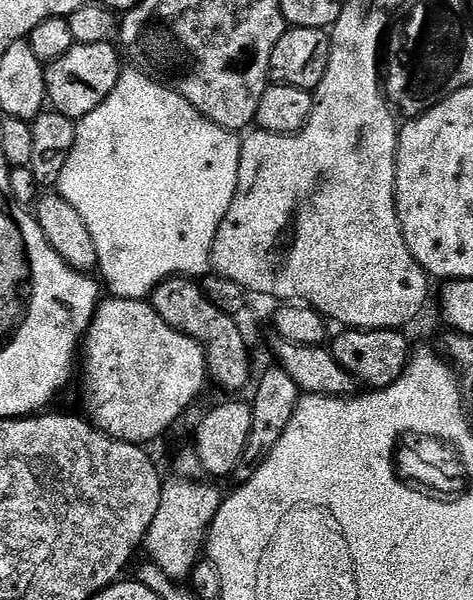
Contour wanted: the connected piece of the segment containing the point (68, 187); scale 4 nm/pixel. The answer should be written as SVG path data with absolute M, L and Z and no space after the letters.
M124 71L120 75L117 86L109 94L109 98L105 98L105 102L101 102L101 106L97 106L93 114L85 114L82 120L76 123L73 150L69 150L69 158L61 169L57 195L65 202L69 202L69 206L73 206L77 214L81 214L85 226L89 226L89 234L93 234L93 246L97 246L97 258L99 259L97 272L106 291L108 288L111 291L108 293L120 300L147 300L151 291L169 276L202 278L212 271L213 238L217 238L217 230L225 214L229 214L229 206L237 190L241 140L236 133L229 131L228 128L217 126L209 118L201 115L192 104L185 102L185 98L181 98L181 94L177 94L172 88L160 84L158 80L152 80L145 72L130 71Z

